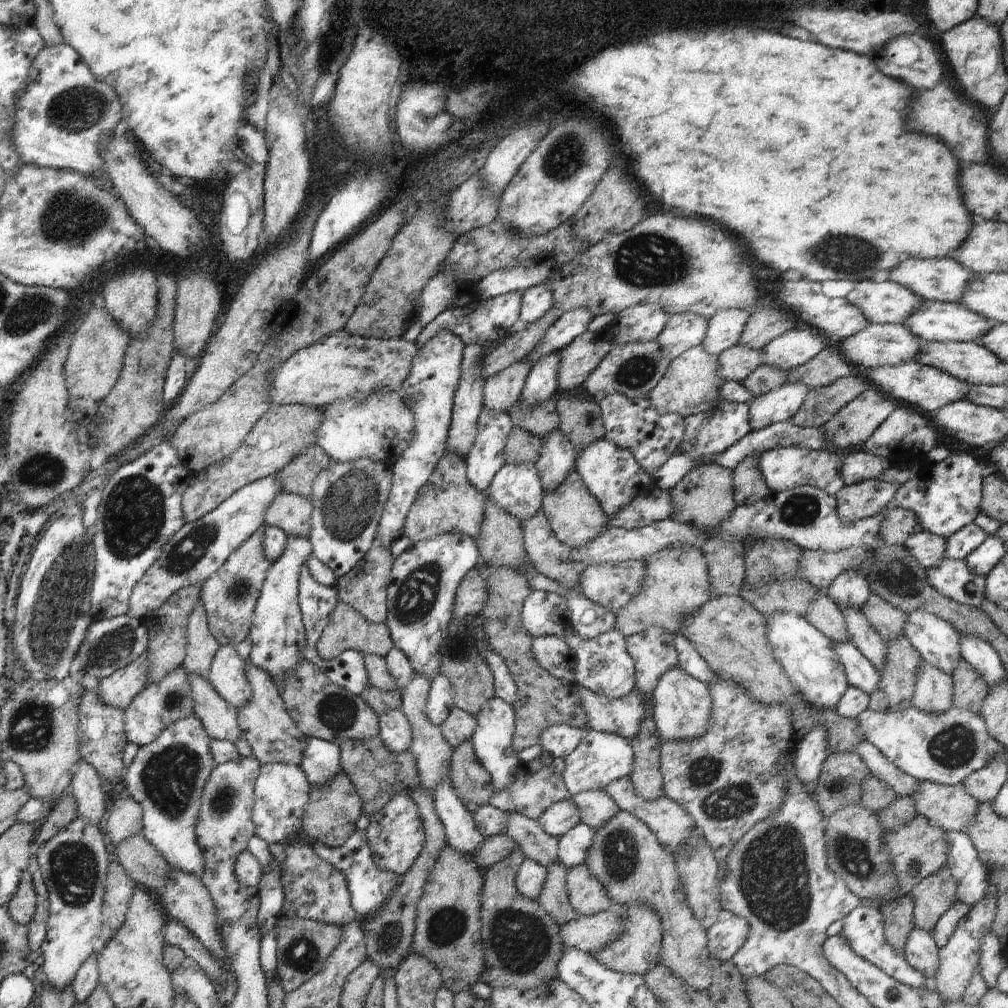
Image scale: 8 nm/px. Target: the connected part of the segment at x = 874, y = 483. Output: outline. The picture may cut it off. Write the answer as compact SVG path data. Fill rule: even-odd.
M862 480L854 485L844 485L836 493L838 516L847 522L878 515L894 498L900 485L880 480Z

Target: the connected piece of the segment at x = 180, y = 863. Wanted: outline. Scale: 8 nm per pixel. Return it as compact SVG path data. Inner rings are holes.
M193 716L176 720L151 744L140 747L123 780L126 792L142 808L142 831L145 840L168 862L171 868L202 876L204 860L196 842L196 820L200 796L206 778L217 766L210 756L210 736L202 722Z

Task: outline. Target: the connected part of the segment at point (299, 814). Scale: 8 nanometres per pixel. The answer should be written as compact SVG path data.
M269 763L260 766L260 774L254 782L254 808L252 821L255 836L267 843L282 843L286 840L301 839L304 810L308 805L310 784L301 766L289 763Z

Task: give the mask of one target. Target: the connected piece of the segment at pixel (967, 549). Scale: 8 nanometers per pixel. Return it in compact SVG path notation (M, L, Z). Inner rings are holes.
M974 523L966 525L947 538L945 557L957 561L964 561L973 553L986 539L988 535Z

